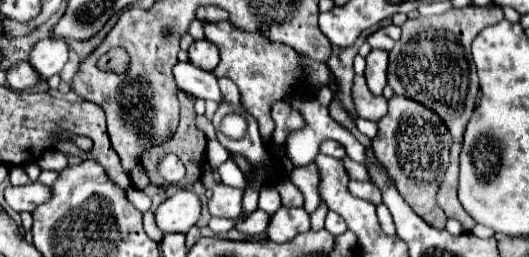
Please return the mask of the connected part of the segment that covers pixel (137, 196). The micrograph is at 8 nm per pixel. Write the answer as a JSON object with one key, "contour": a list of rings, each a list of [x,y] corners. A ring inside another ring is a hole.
{"contour":[[[132,187],[132,189],[124,189],[124,193],[126,193],[126,199],[128,199],[130,203],[134,203],[142,213],[150,209],[150,199],[144,195],[144,191]]]}

